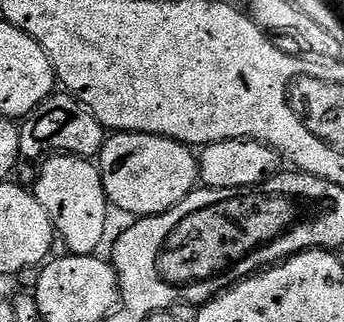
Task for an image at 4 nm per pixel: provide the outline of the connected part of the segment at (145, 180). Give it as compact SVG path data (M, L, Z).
M131 131L111 134L97 156L96 166L102 172L107 203L126 215L134 215L130 217L164 213L180 205L200 183L197 154L185 143L159 135Z

